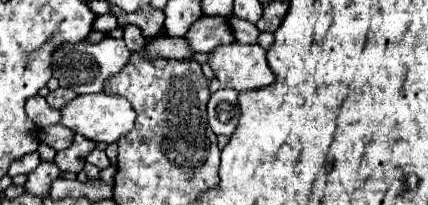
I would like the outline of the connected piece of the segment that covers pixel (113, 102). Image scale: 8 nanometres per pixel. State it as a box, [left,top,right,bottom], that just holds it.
[60,91,136,143]

